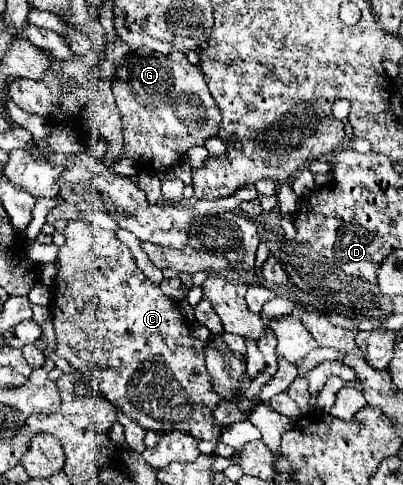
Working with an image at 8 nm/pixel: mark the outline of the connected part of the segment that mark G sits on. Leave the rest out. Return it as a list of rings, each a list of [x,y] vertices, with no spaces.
[[[146,49],[132,51],[124,67],[116,73],[112,91],[122,113],[122,157],[134,159],[140,167],[156,171],[170,167],[190,147],[202,145],[218,131],[220,109],[204,83],[204,75],[180,51],[168,55],[146,53]]]

